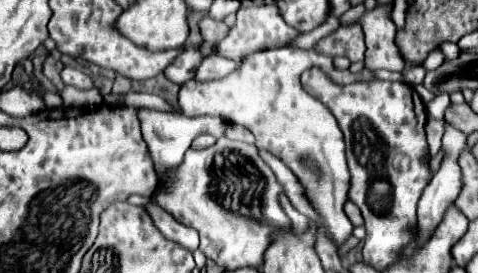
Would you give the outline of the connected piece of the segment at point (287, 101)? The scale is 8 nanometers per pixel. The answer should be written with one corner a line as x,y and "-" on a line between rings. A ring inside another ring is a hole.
287,46
251,54
249,58
245,58
239,70
231,72
221,80
185,82
179,90
179,106
185,116
207,114
223,118
225,122
233,120
235,124
247,126
255,136
255,146
277,156
301,180
307,198
323,214
333,244
341,246
353,232
353,224
349,222
343,210
349,190
345,142
331,110
323,102
307,94
299,82
301,74
313,66
333,76
337,84
375,80
367,68
361,74
351,74
349,70
335,70
331,58
321,56
315,50

